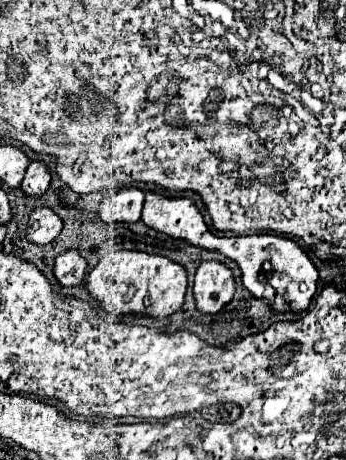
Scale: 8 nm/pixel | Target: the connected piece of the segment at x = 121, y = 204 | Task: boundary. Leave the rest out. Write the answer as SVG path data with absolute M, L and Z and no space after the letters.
M119 189L113 197L105 199L99 207L99 219L105 223L135 223L141 219L143 191L141 189Z

